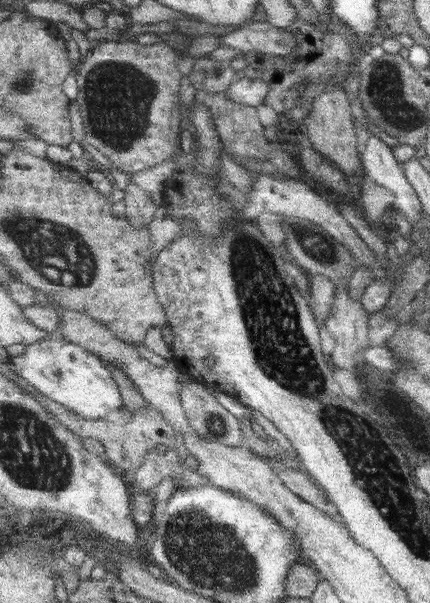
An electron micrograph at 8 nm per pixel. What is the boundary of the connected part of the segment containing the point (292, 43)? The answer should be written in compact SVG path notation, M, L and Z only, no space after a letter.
M266 21L249 23L238 30L226 34L221 44L224 47L241 50L243 54L250 52L288 56L296 50L298 38L283 28Z

